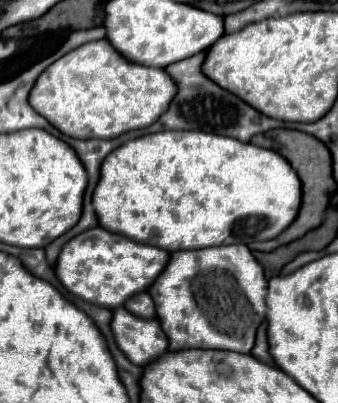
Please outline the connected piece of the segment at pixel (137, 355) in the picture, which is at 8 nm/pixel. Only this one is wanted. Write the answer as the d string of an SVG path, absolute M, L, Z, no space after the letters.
M118 307L112 311L110 329L118 349L128 357L128 361L134 361L134 365L144 367L168 351L168 341L158 319L146 321L134 317L124 307Z

